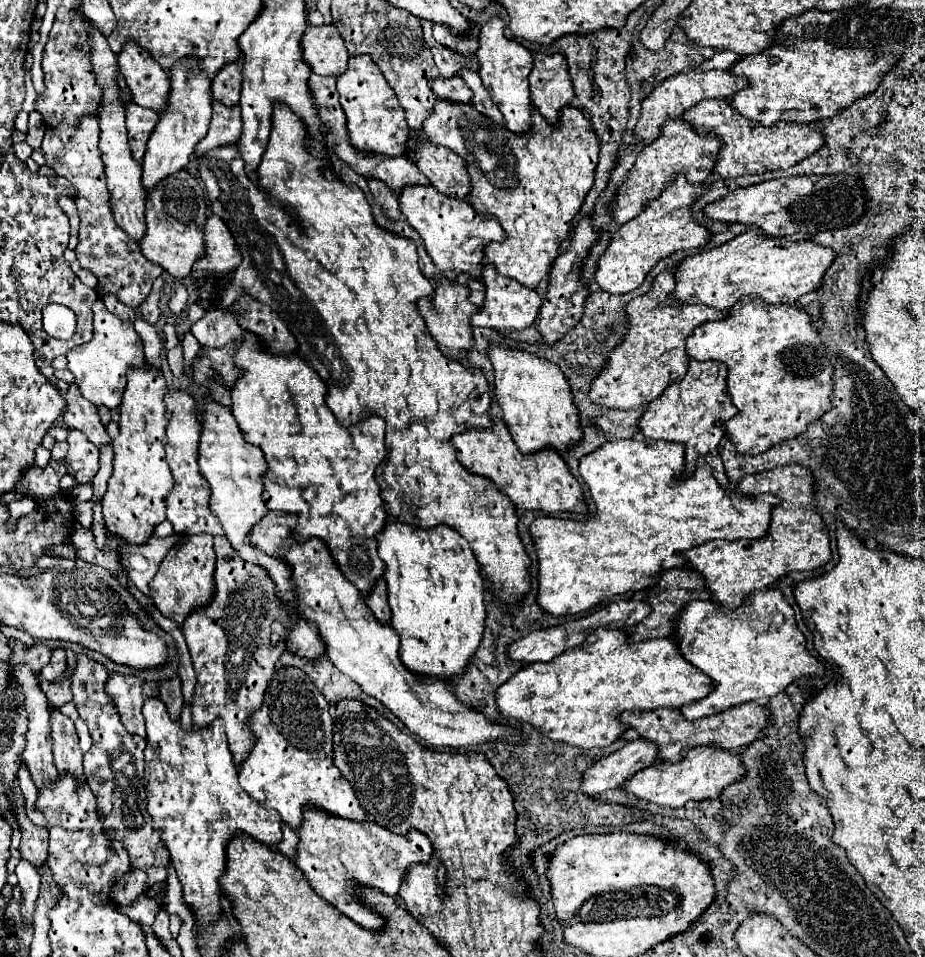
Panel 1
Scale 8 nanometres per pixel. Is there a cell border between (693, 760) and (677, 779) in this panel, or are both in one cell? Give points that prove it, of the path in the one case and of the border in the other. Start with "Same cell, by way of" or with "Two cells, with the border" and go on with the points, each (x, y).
Same cell, by way of (691, 776)

